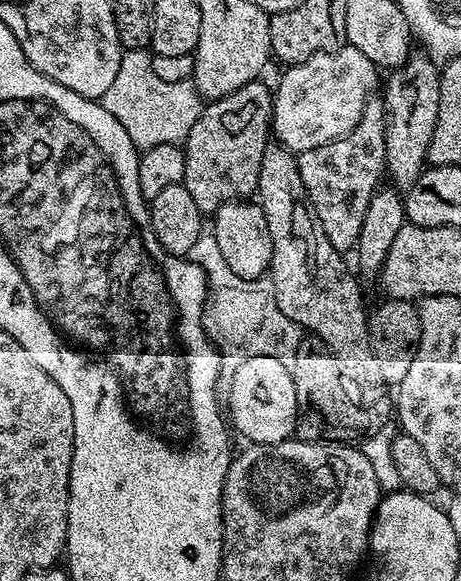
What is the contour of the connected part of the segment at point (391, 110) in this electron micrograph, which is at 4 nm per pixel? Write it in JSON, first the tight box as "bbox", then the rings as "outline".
{"bbox":[381,53,441,193],"outline":[[[423,53],[412,54],[406,63],[394,68],[391,75],[386,76],[381,87],[381,98],[383,108],[387,116],[385,117],[385,149],[387,150],[387,170],[386,174],[391,175],[391,179],[400,192],[406,193],[428,166],[427,150],[429,141],[433,141],[433,129],[437,129],[437,113],[439,112],[439,102],[441,101],[441,89],[439,88],[439,77],[441,71],[436,60]]]}

